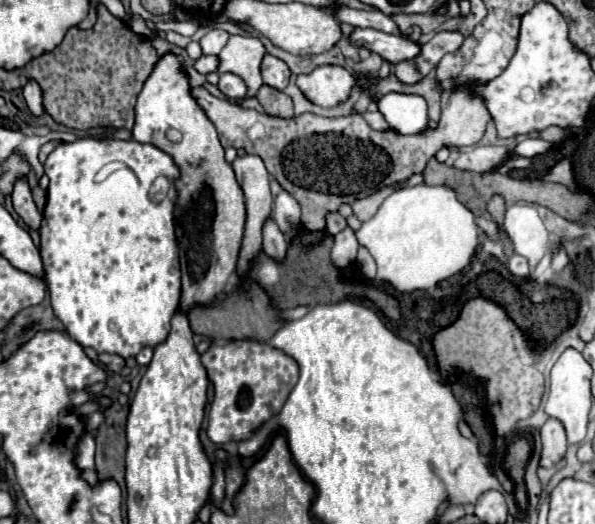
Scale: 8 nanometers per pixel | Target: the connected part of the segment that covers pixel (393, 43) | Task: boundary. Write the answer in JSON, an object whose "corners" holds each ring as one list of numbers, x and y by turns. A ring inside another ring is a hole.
{"corners":[[355,28,355,32,351,34,351,40,357,46,377,52,391,64,399,64,401,60,413,60,417,58,417,52,421,52,421,44,417,44,409,36,405,34,393,36,373,28]]}

